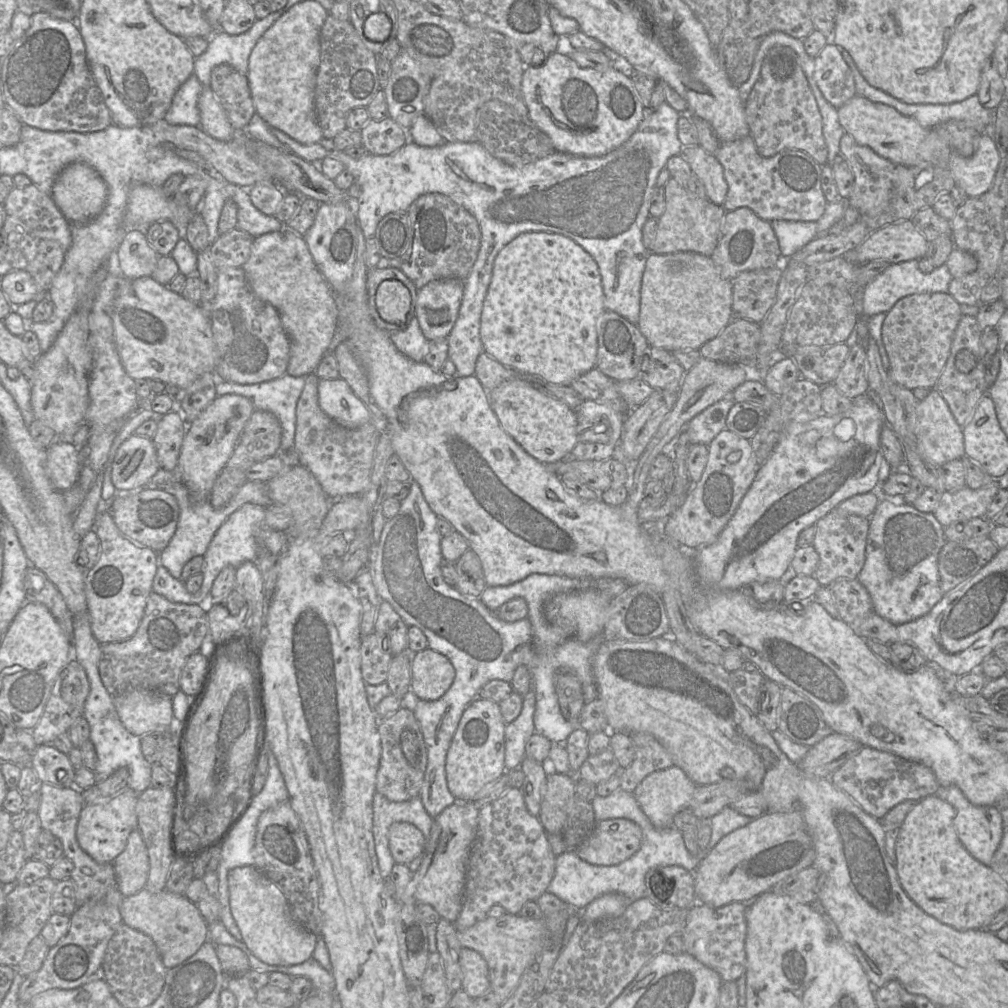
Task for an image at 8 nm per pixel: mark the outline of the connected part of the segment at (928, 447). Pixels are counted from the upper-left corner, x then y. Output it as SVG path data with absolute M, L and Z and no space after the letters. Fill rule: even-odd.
M936 389L930 390L916 406L915 435L922 448L922 454L937 467L949 461L961 459L965 455L962 428Z

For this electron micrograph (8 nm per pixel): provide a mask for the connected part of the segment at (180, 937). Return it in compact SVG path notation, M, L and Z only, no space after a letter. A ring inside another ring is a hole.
M144 888L135 895L124 897L120 913L124 924L148 935L153 940L167 969L186 961L209 939L208 924L196 904L184 895L174 894L166 889L152 893Z

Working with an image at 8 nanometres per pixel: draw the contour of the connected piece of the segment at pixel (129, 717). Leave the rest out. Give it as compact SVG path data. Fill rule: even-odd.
M128 689L113 696L113 705L123 726L139 737L168 728L174 719L172 697L158 691Z

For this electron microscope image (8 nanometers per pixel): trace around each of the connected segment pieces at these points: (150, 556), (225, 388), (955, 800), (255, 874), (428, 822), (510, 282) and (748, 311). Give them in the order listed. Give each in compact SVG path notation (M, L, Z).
M102 504L97 515L94 530L100 541L100 557L85 574L84 589L87 613L94 638L102 645L122 642L137 631L144 615L152 583L160 564L158 553L151 548L123 535L114 523L109 504Z
M286 373L279 378L256 384L238 384L219 380L216 384L216 395L238 394L245 396L251 400L255 409L273 413L278 418L282 427L281 446L279 450L293 451L295 450L296 408L307 376L292 376Z
M956 785L939 786L935 795L948 802L955 809L953 824L965 849L977 861L989 866L1003 836L1002 816L996 806L973 805Z
M256 867L231 869L228 891L231 914L242 935L242 942L257 959L268 965L291 966L312 958L319 937L294 920L281 889Z
M382 794L373 796L372 832L380 874L387 878L395 861L389 849L389 828L396 822L407 822L419 829L425 838L430 835L433 818L426 812L419 797L392 802Z
M523 232L494 259L480 321L483 351L521 374L570 385L596 366L596 322L604 310L601 274L589 253L562 234Z
M783 265L743 271L732 280L732 309L738 318L760 324L776 300Z

